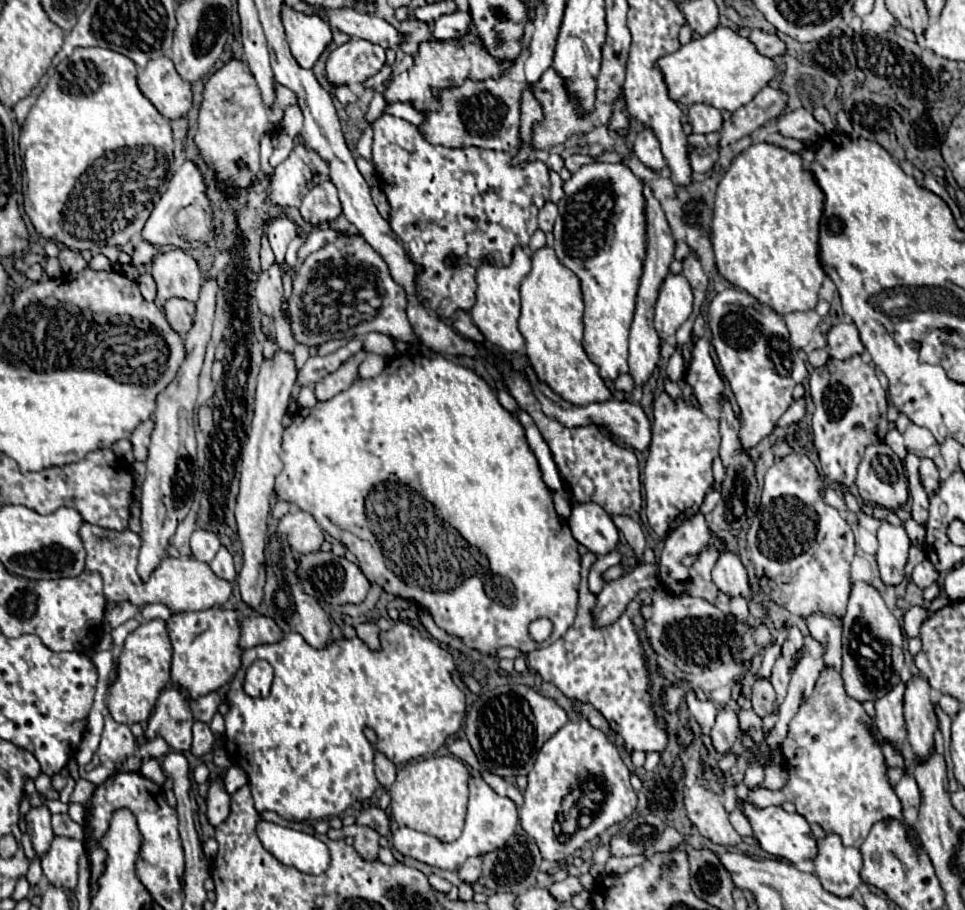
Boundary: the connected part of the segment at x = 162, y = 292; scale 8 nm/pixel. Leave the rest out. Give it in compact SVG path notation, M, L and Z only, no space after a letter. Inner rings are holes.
M180 248L156 254L152 264L152 278L158 286L158 302L166 302L172 296L196 302L202 284L196 260Z

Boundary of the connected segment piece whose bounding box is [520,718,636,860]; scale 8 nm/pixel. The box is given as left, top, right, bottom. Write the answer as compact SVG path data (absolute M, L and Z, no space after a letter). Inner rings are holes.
M580 718L578 722L568 722L564 724L538 752L538 758L534 762L532 772L528 774L528 786L524 790L524 806L520 808L520 824L524 828L524 832L528 836L532 836L540 848L540 854L544 860L564 860L564 854L574 854L576 850L580 850L580 846L584 846L586 842L594 840L596 836L600 836L606 828L610 828L612 824L618 824L622 820L626 820L636 808L636 792L630 784L630 770L626 768L626 764L622 762L618 748L614 746L614 742L598 728L594 728L586 718ZM584 780L602 780L604 786L604 800L602 800L602 808L592 816L592 824L584 828L578 828L566 842L560 842L560 836L554 832L554 824L558 822L558 816L562 814L562 800L564 796L568 796L568 792L576 790Z

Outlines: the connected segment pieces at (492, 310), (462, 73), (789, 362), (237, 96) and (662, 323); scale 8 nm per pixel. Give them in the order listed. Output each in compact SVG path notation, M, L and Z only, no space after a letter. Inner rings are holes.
M522 248L514 250L514 262L510 266L484 264L476 272L478 290L476 290L476 304L470 310L470 318L478 326L478 330L484 334L484 340L506 354L516 354L524 350L524 336L518 330L518 318L520 318L518 288L528 272L530 272L530 256Z
M472 32L454 40L428 40L418 46L412 66L390 78L384 90L384 98L388 104L394 104L394 102L412 104L418 112L438 112L442 104L440 104L440 98L434 94L434 88L436 90L458 88L464 84L466 78L468 80L488 80L488 78L498 80L504 74L504 70L510 70L510 66L512 62L496 60L490 52L486 52L484 46L480 44L480 38L474 38Z
M730 288L714 296L708 306L708 326L722 372L742 410L740 450L750 452L762 438L774 432L776 420L792 404L794 386L804 384L808 378L806 360L790 348L788 328L782 316L742 290Z
M240 58L228 60L206 78L198 108L198 130L194 142L206 166L214 172L222 194L252 188L262 178L260 138L278 130L284 110L294 104L294 92L276 82L274 104L266 106L248 64Z
M668 274L658 292L654 326L662 340L672 340L678 326L690 316L692 290L682 274Z

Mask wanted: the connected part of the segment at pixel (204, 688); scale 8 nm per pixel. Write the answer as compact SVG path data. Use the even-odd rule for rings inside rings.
M210 608L202 612L176 614L168 622L168 634L174 646L172 684L188 694L188 700L198 700L232 680L240 666L240 626L238 612Z

